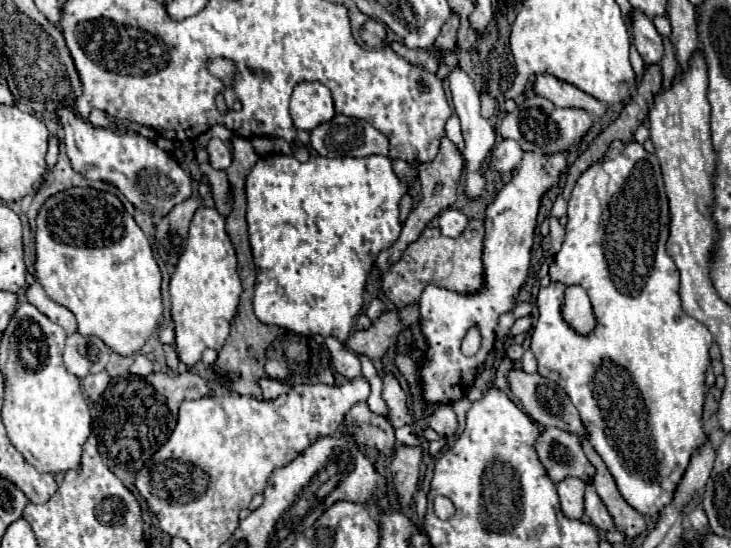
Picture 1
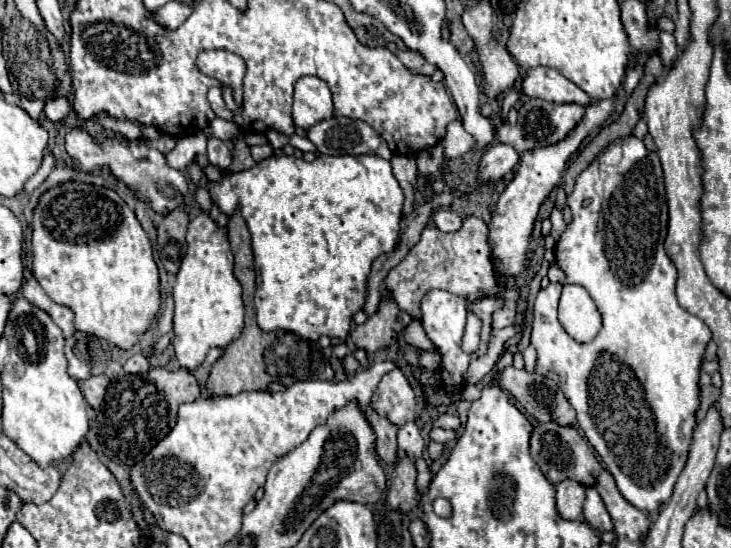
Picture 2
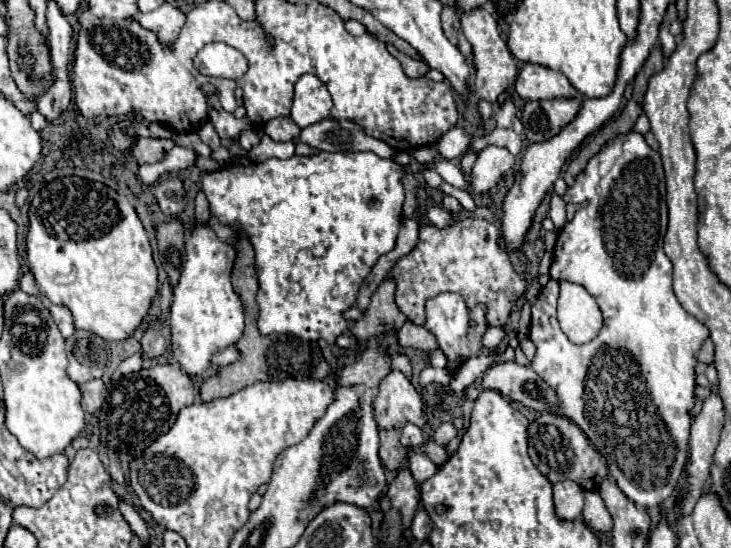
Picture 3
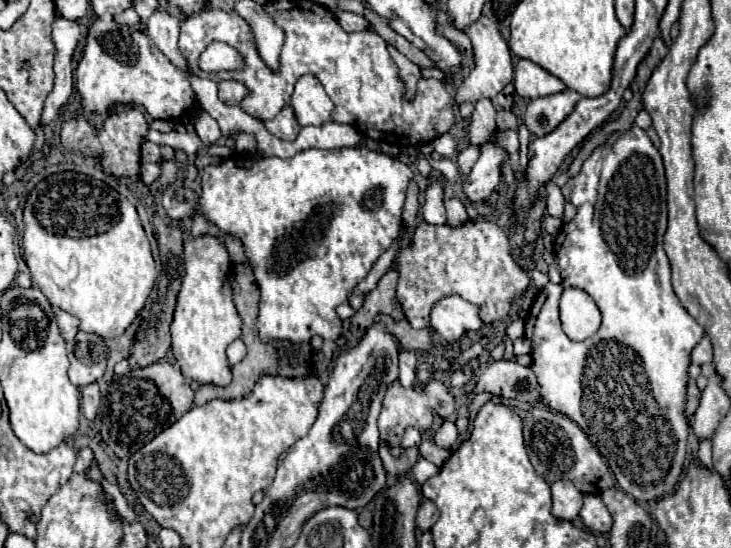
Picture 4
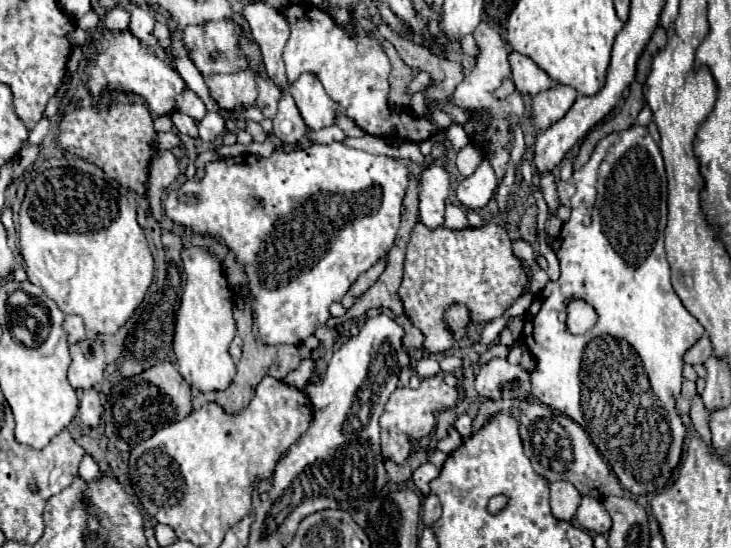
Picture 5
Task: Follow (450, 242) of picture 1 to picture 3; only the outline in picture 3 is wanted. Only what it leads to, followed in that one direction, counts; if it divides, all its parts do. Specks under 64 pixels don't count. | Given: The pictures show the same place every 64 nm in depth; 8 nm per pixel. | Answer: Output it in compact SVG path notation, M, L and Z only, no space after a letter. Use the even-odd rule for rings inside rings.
M466 218L452 226L436 228L422 224L418 244L410 254L400 258L392 268L396 280L396 304L408 316L412 324L422 326L426 322L426 300L440 292L456 292L464 296L470 306L478 302L486 304L486 320L490 326L504 326L510 318L514 302L526 290L526 278L518 274L502 246L502 234L498 226L488 220Z

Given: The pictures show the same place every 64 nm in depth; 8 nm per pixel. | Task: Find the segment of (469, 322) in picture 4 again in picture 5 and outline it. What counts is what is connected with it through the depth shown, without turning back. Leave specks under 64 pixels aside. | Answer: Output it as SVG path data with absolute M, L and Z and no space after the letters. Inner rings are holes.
M454 304L448 312L446 312L446 322L448 326L456 332L460 328L466 328L468 326L468 310L460 304Z

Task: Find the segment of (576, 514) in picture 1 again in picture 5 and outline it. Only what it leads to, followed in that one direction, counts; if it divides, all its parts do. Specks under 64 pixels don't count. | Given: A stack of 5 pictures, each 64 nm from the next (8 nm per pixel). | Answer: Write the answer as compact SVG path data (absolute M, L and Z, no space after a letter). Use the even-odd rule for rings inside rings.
M552 482L550 484L550 508L552 508L554 518L572 520L580 502L582 502L582 498L570 482Z

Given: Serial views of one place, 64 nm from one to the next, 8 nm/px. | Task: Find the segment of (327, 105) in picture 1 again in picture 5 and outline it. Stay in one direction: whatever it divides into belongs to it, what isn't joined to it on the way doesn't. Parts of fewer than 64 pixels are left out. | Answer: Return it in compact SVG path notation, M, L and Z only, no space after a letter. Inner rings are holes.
M306 72L294 82L294 100L308 128L320 130L320 128L332 126L334 102L314 74Z

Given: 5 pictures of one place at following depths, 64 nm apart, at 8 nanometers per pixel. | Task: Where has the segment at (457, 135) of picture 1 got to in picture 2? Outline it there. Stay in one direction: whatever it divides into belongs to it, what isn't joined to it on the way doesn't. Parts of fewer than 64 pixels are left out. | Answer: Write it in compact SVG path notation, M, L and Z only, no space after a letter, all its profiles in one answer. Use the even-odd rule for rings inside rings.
M452 122L448 126L448 132L442 140L444 144L444 154L448 158L462 158L462 152L468 152L472 148L472 138L468 138L468 134L464 132L460 122Z

